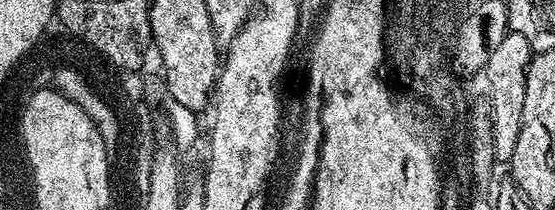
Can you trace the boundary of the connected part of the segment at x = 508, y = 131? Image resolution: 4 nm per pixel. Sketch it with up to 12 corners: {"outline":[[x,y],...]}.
{"outline":[[510,30],[488,56],[492,152],[520,140],[532,47]]}

